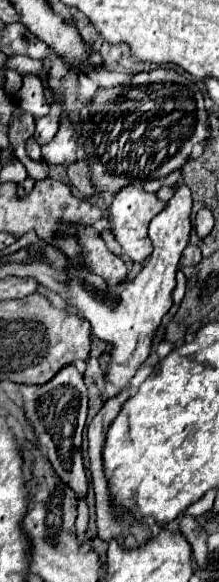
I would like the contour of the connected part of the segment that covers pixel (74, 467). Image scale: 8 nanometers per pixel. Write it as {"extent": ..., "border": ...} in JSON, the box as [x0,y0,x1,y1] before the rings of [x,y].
{"extent":[21,365,87,499],"border":[[[67,365],[47,385],[21,385],[21,395],[25,399],[27,419],[35,427],[39,445],[51,461],[55,473],[65,485],[69,485],[75,491],[77,499],[85,499],[87,477],[83,467],[81,443],[87,419],[87,385],[83,381],[83,375],[75,369],[75,365]]]}

